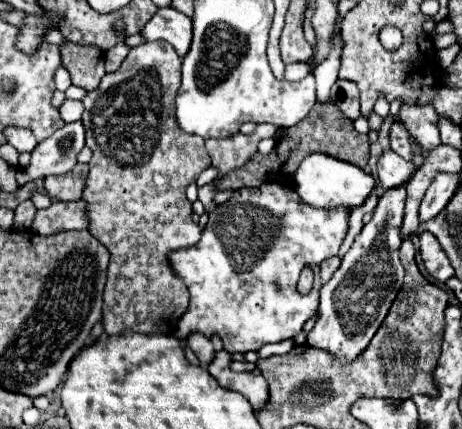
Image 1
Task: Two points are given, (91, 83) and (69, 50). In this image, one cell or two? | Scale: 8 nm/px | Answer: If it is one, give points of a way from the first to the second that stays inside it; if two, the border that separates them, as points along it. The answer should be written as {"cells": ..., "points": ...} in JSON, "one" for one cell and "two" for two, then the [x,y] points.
{"cells":"one","points":[[87,65]]}

